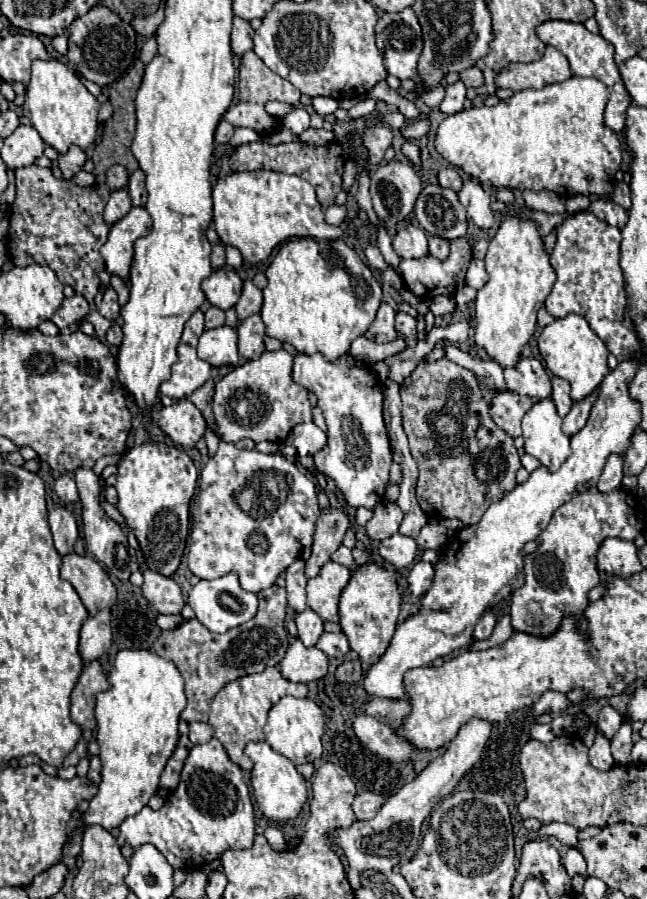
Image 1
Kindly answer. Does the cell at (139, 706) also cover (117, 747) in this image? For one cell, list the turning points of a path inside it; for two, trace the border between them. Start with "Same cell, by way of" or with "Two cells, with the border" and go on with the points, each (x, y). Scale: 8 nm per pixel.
Same cell, by way of (124, 727)

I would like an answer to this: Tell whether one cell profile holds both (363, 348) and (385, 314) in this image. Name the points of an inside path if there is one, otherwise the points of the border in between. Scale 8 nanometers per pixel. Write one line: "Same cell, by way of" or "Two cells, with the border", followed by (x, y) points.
Two cells, with the border (364, 335), (366, 336), (366, 338), (368, 338), (368, 340), (373, 340), (378, 344), (392, 343), (394, 340), (396, 340), (396, 338), (399, 337)

